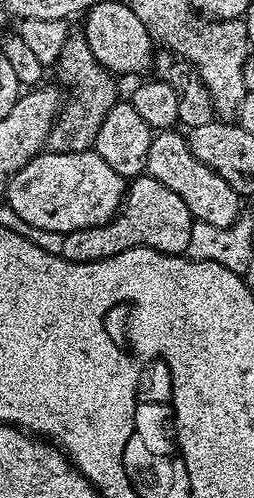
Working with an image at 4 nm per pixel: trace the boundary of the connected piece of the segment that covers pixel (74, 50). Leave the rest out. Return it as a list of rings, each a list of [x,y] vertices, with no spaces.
[[[71,31],[64,42],[64,50],[60,50],[60,58],[56,65],[59,85],[70,87],[70,97],[65,97],[61,105],[58,119],[50,128],[46,139],[46,148],[51,152],[84,152],[93,149],[96,134],[100,134],[100,126],[104,126],[104,118],[108,118],[108,110],[119,103],[118,88],[115,77],[96,62],[92,50],[88,50],[88,42],[81,31]]]

